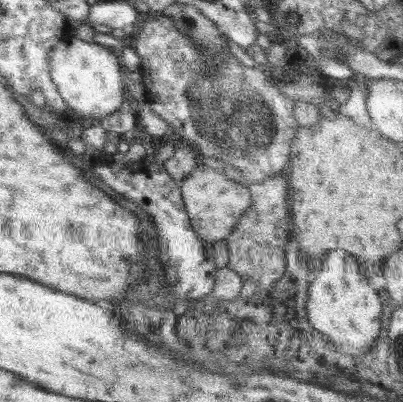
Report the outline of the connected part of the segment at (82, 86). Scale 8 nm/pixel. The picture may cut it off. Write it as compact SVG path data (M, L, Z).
M71 36L64 42L59 42L50 53L51 81L57 86L67 108L73 109L77 116L103 119L117 111L129 97L117 61L116 49Z

